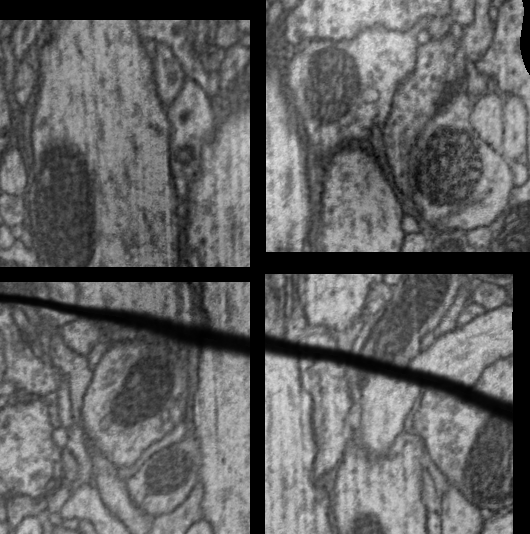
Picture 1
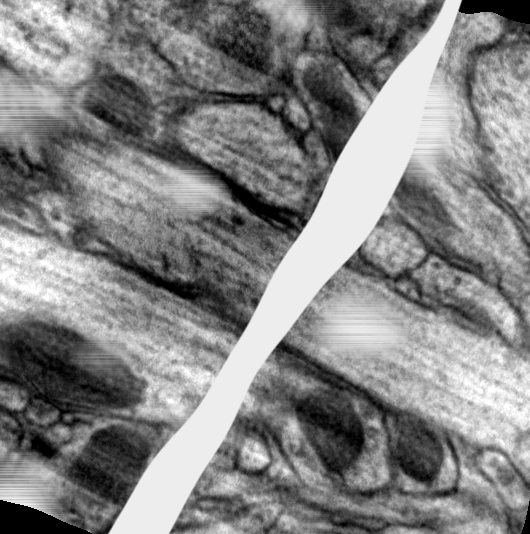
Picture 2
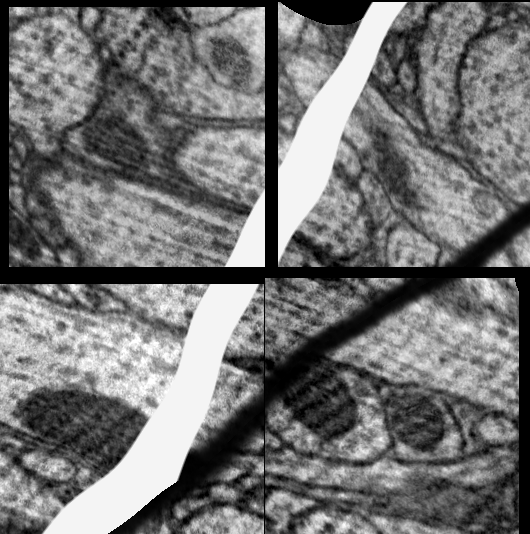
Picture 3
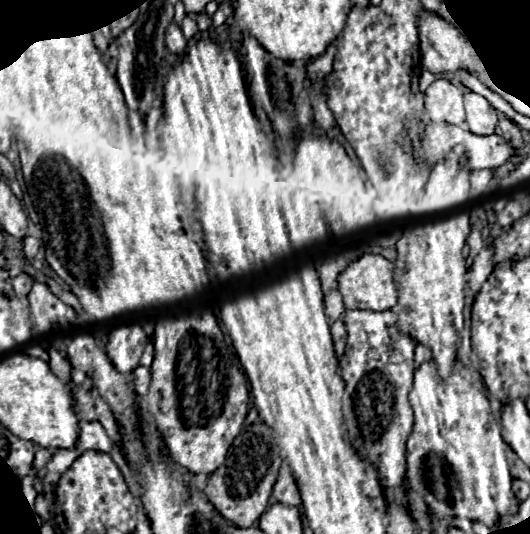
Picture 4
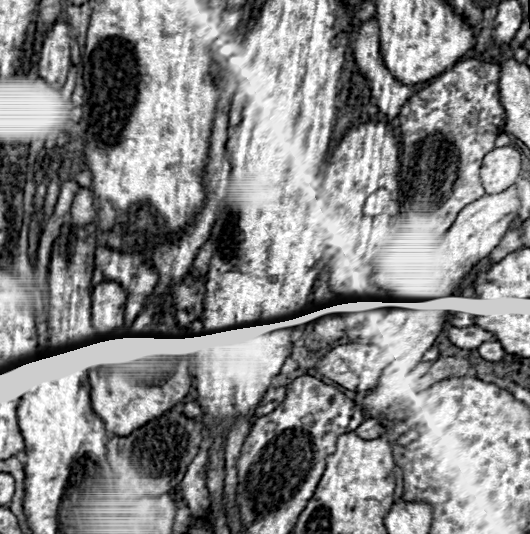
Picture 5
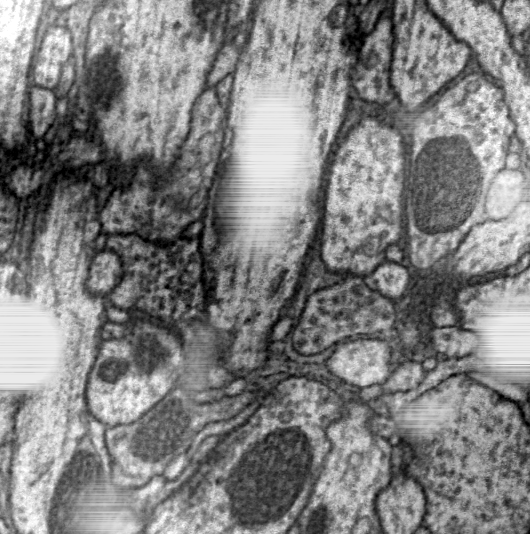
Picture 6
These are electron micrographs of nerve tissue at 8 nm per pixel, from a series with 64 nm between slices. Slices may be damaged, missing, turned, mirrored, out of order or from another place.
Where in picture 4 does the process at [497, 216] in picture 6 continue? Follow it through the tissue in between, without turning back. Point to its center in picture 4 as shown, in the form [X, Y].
[444, 104]

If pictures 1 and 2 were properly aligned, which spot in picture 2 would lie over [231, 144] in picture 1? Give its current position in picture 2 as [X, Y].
[99, 188]

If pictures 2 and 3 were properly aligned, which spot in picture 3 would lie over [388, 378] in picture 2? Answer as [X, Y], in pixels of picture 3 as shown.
[379, 355]

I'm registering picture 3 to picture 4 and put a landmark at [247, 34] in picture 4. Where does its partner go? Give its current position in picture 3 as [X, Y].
[51, 130]

